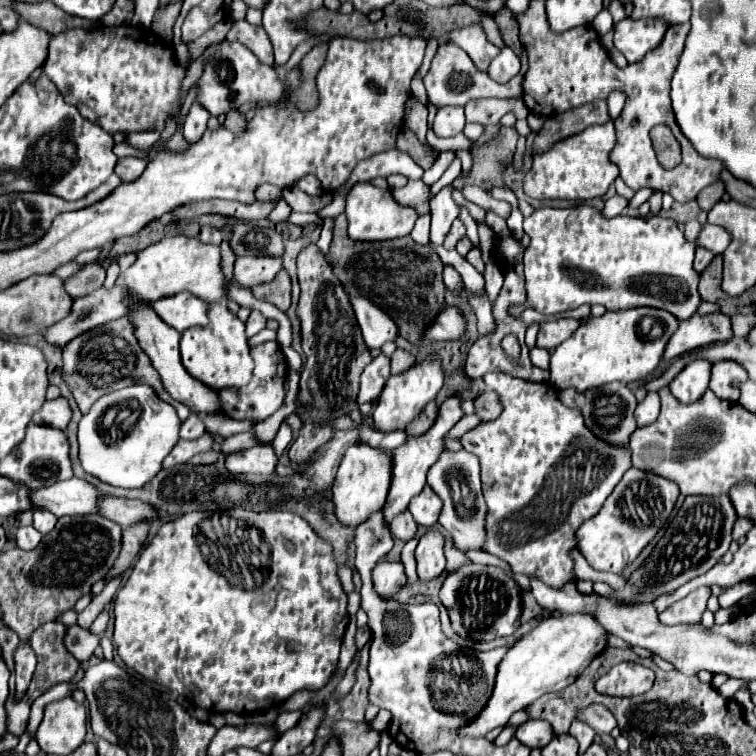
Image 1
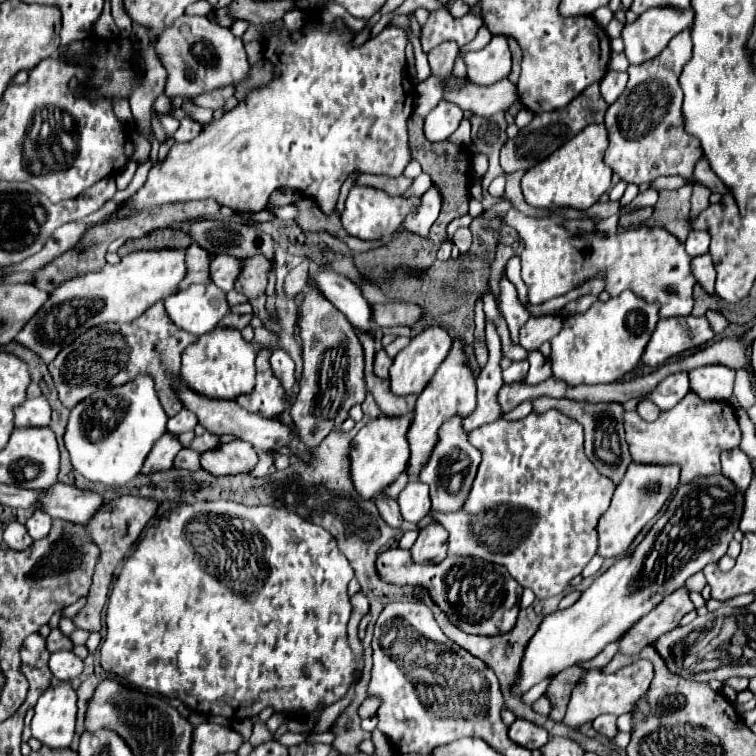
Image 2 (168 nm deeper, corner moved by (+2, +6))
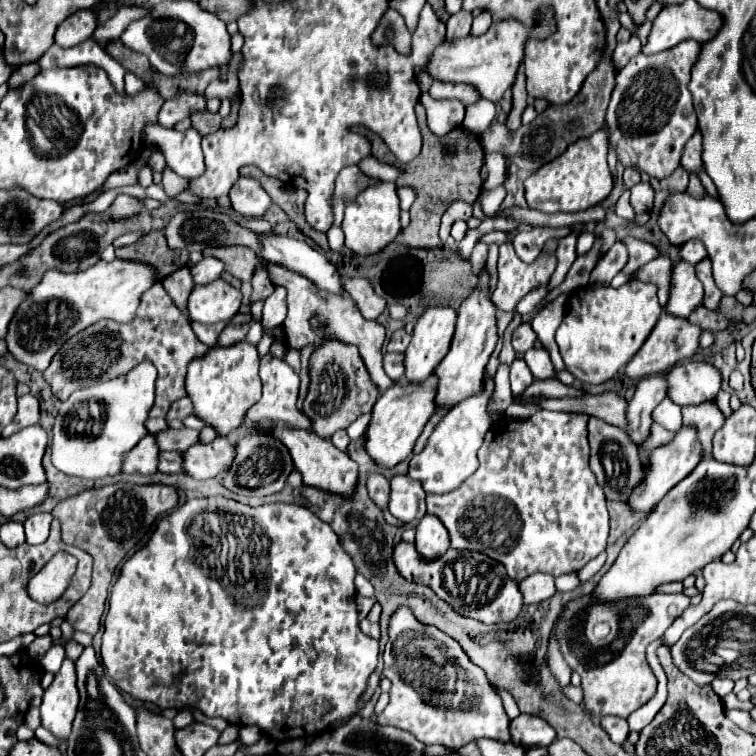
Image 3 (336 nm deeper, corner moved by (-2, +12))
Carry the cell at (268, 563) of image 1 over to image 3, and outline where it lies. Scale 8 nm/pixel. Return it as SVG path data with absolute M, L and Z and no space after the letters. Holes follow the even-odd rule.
M224 496L188 500L186 504L168 512L156 524L156 532L148 544L132 554L120 568L120 574L110 592L110 608L104 620L102 664L118 688L142 702L152 702L160 708L180 710L194 706L206 716L220 716L230 724L256 724L274 740L320 734L332 728L340 718L348 718L358 712L358 698L364 692L368 676L374 672L378 660L378 640L366 636L358 626L354 576L354 562L348 552L344 552L336 532L304 506L262 504L252 508Z

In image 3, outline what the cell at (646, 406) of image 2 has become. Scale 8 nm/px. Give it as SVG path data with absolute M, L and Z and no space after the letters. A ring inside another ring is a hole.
M662 400L656 410L652 412L652 420L660 426L664 426L666 430L680 430L682 426L682 414L680 414L680 406L674 404L672 400Z

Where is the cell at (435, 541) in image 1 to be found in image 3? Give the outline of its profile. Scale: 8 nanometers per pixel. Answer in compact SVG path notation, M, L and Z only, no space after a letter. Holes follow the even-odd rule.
M426 514L416 528L416 550L426 558L434 560L446 554L450 548L450 536L440 518Z

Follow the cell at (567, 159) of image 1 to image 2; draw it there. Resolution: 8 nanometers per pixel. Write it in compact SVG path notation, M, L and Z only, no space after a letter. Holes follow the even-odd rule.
M590 124L578 136L568 140L550 158L536 164L522 178L522 194L526 204L534 208L574 208L588 210L594 202L608 192L612 182L612 170L604 164L604 152L608 148L608 136L604 124Z

